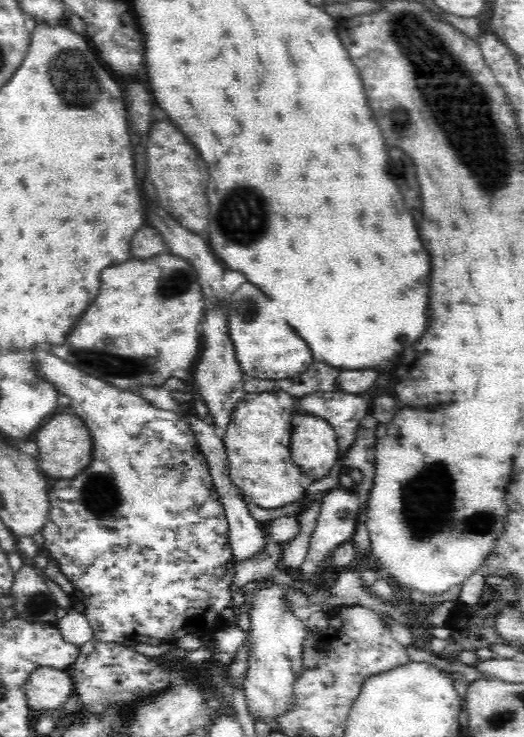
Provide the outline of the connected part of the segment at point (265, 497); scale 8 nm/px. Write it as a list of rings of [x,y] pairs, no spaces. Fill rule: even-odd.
[[[258,391],[246,393],[231,412],[223,438],[228,459],[231,480],[247,504],[257,504],[262,508],[282,508],[286,504],[298,502],[305,496],[306,485],[301,479],[302,472],[291,460],[290,443],[293,434],[293,417],[296,413],[297,398],[278,391]]]

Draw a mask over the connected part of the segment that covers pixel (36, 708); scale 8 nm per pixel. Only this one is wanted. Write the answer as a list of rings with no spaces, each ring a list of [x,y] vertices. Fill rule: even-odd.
[[[38,666],[25,683],[31,713],[58,711],[72,694],[72,686],[74,680],[69,671]]]

